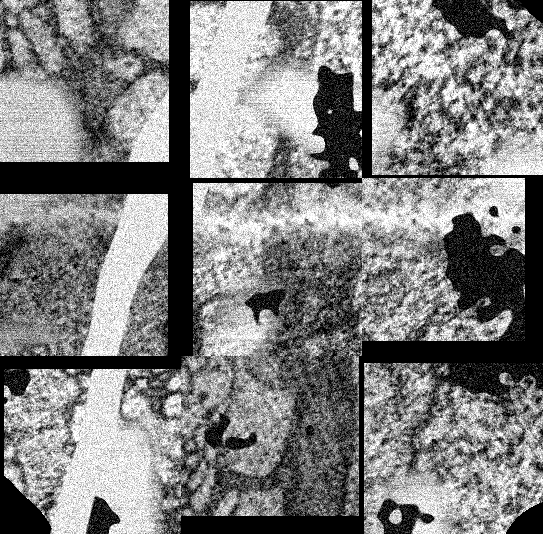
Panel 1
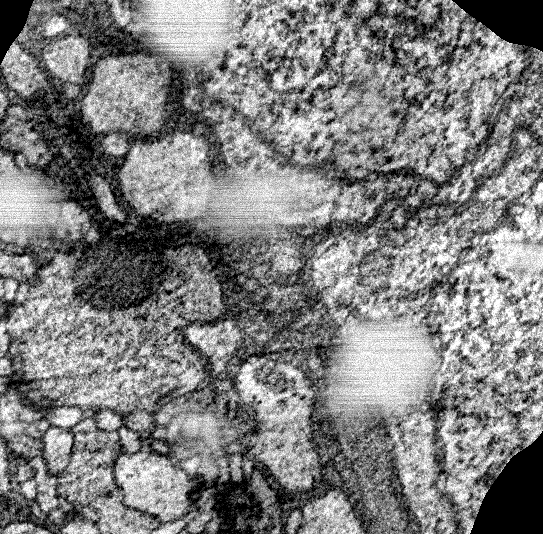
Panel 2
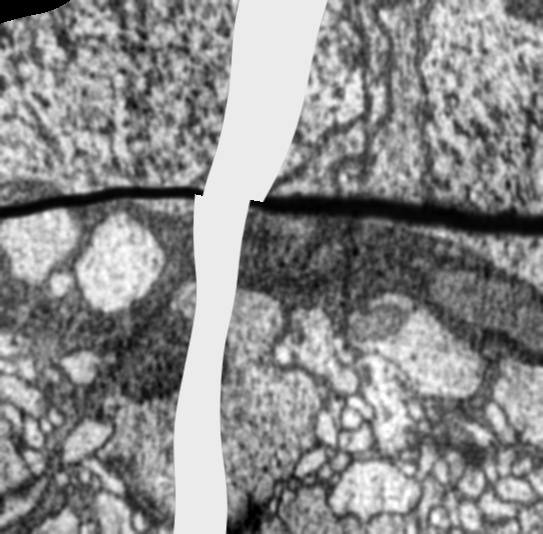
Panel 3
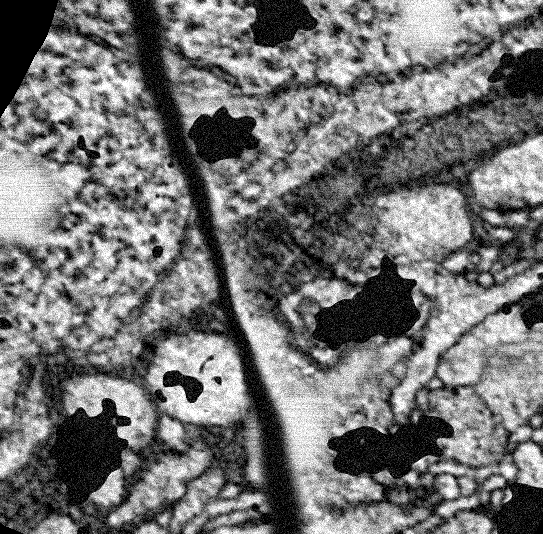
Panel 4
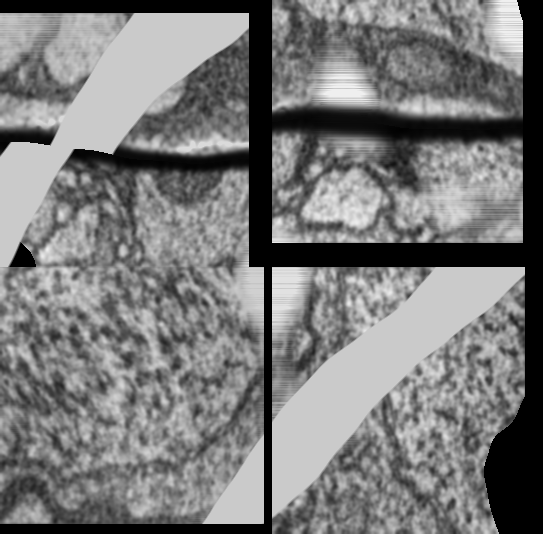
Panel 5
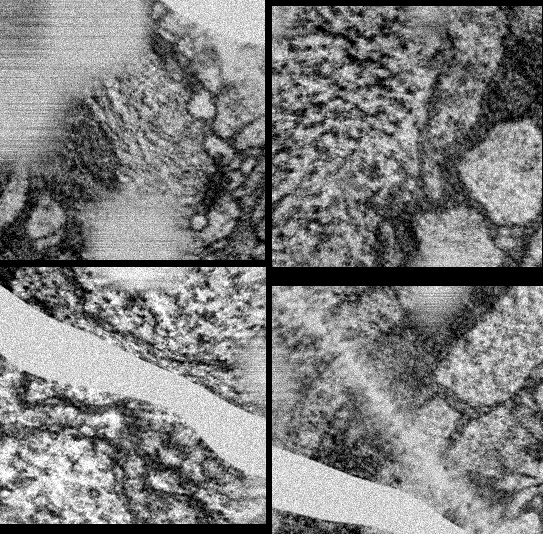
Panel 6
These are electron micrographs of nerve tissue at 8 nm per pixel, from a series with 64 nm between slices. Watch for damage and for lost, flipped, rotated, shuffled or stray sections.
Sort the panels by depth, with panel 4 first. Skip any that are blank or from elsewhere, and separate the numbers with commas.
4, 1, 3, 2, 6, 5

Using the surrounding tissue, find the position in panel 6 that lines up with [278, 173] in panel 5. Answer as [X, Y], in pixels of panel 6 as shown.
[179, 106]

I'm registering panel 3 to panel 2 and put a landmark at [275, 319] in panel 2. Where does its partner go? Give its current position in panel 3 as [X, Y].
[335, 278]

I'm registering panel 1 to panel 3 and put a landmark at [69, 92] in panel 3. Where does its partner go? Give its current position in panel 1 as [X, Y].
[404, 34]

